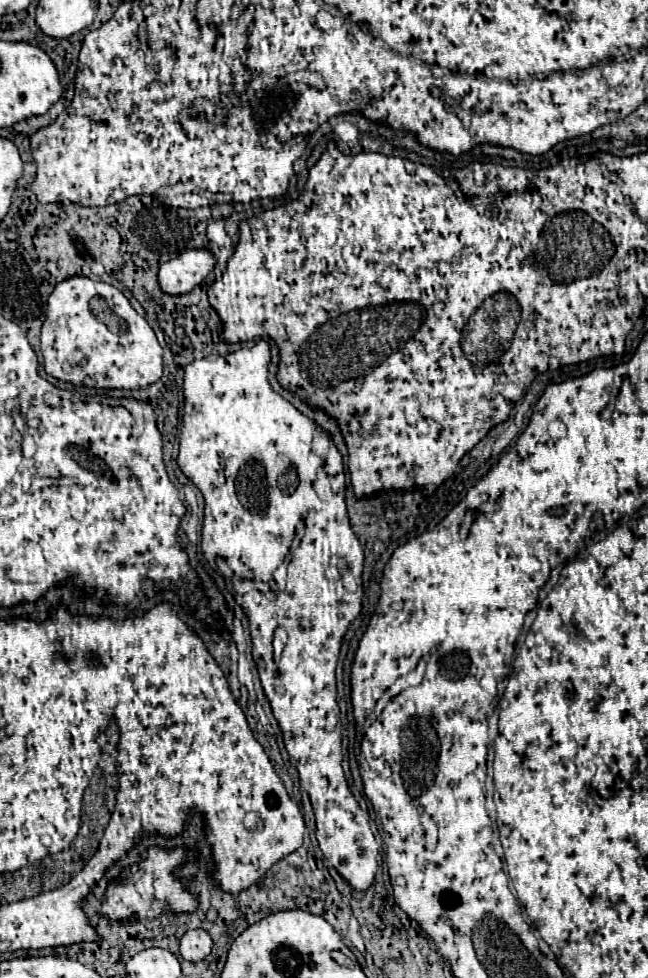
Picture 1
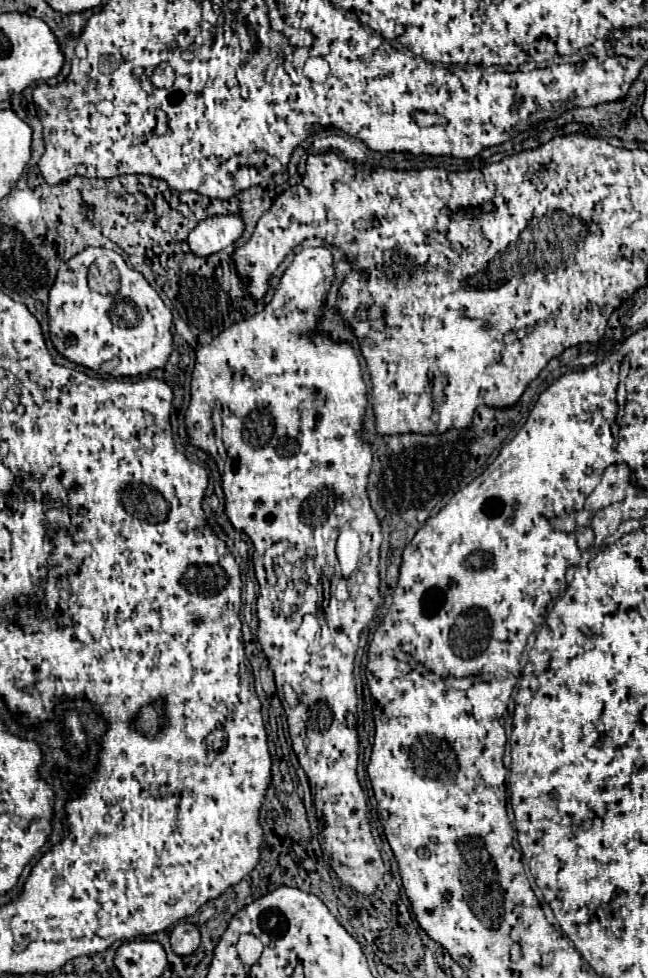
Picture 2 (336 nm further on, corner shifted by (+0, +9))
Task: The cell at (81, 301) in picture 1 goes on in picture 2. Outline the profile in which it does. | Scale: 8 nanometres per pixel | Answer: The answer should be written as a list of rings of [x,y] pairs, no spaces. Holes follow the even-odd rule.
[[[85,248],[69,258],[59,268],[49,292],[53,346],[67,360],[95,372],[139,376],[165,366],[173,352],[171,324],[171,310],[145,276],[133,270],[121,254],[107,248]]]

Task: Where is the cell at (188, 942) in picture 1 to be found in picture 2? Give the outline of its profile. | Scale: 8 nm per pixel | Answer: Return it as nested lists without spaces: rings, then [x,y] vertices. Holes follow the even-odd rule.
[[[181,922],[171,930],[171,950],[177,956],[193,954],[199,946],[199,930],[191,922]]]

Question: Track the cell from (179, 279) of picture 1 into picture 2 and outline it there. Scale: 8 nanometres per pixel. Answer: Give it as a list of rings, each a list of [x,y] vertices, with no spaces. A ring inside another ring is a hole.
[[[221,214],[201,220],[189,234],[189,246],[197,256],[215,254],[227,246],[233,246],[235,240],[243,234],[245,224],[239,214]]]

